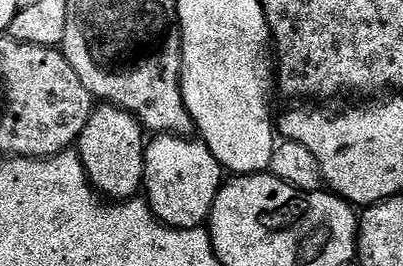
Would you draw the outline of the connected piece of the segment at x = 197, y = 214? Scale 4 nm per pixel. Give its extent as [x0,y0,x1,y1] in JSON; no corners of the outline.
[144,135,226,230]

